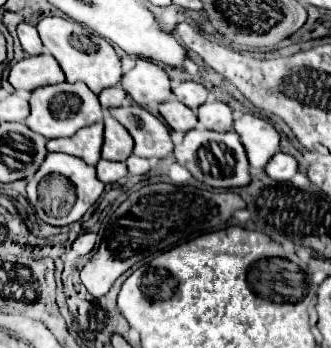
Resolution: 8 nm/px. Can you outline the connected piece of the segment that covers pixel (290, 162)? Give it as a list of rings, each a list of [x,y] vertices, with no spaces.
[[[284,152],[274,154],[272,160],[266,164],[266,174],[268,174],[272,180],[286,182],[286,180],[290,180],[296,172],[298,172],[298,162],[296,162],[296,158],[290,156],[290,154],[284,154]]]

